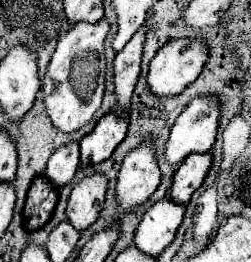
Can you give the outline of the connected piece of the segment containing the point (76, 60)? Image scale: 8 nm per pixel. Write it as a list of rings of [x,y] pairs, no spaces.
[[[99,21],[95,25],[91,23],[77,23],[73,25],[57,43],[57,49],[49,61],[45,79],[43,79],[43,105],[45,111],[53,123],[53,127],[57,131],[63,133],[73,133],[77,129],[81,129],[85,123],[91,121],[93,113],[101,107],[101,97],[103,97],[103,89],[105,89],[105,49],[103,49],[103,41],[109,33],[109,23],[107,21]]]

